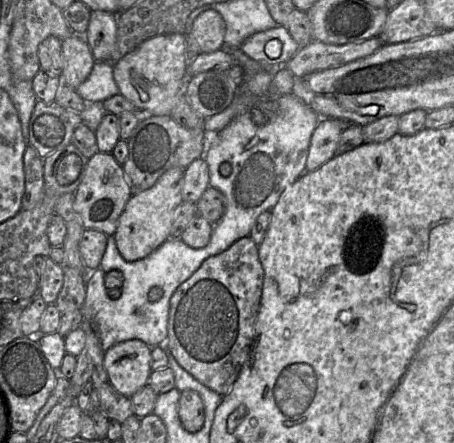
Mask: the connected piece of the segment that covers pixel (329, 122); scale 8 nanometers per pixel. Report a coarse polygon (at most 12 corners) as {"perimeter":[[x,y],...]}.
{"perimeter":[[321,118],[310,140],[306,170],[337,154],[349,121]]}

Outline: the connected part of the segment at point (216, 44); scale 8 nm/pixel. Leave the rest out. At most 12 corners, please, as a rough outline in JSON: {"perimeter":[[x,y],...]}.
{"perimeter":[[214,9],[189,32],[200,53],[223,49],[226,24]]}

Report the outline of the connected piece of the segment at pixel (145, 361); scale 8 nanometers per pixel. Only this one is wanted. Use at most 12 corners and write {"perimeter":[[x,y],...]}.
{"perimeter":[[117,343],[104,354],[110,384],[131,398],[149,384],[152,347]]}

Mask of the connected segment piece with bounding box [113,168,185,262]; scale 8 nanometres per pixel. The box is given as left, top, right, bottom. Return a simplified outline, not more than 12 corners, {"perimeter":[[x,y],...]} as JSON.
{"perimeter":[[184,170],[132,195],[113,234],[128,262],[168,238]]}

